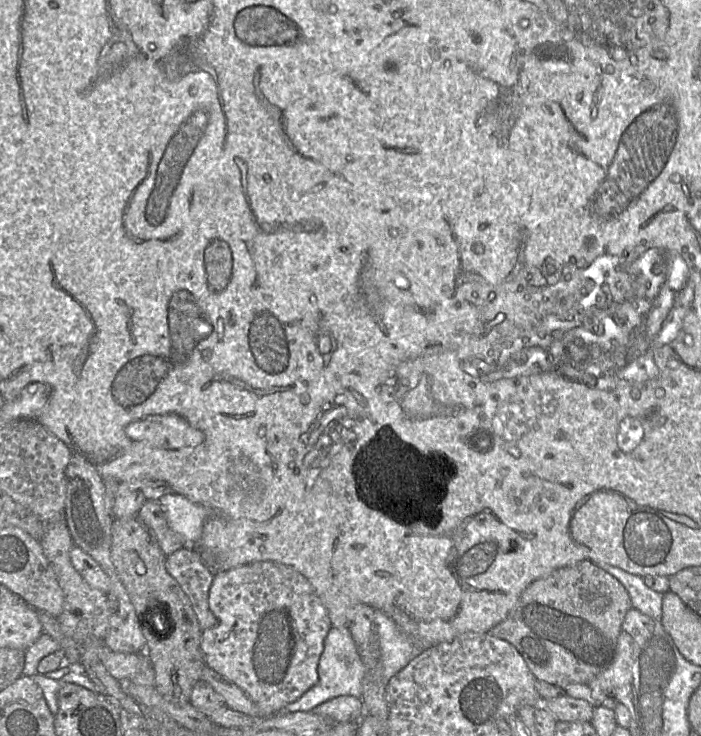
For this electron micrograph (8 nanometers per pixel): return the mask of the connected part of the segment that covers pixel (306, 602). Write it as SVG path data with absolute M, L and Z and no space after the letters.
M259 561L242 565L230 570L215 572L214 579L209 589L209 608L216 616L218 623L201 634L201 651L207 666L215 670L227 680L240 687L250 699L259 707L265 716L284 711L287 704L301 697L308 689L318 681L318 662L323 652L324 641L332 628L327 610L314 588L300 572L292 567L272 561Z

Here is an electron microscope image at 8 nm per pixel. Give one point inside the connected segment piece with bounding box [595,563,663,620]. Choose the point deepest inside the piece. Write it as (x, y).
(649, 602)

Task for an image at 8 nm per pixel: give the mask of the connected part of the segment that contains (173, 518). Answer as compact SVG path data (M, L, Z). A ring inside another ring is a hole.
M176 493L163 495L158 501L169 527L182 538L184 547L195 546L201 538L205 522L214 512Z

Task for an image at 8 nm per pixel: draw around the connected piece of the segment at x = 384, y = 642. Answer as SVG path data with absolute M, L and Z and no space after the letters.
M375 610L375 625L380 648L380 676L387 685L389 680L407 664L420 654L420 649L415 646L412 639L405 634L383 611Z

